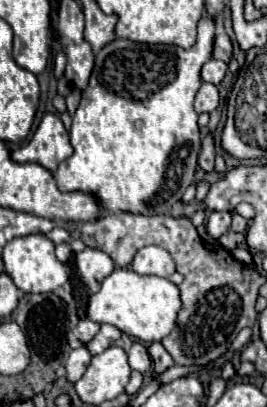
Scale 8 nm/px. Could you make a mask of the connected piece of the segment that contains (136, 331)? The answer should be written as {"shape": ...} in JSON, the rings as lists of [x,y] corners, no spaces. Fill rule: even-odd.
{"shape":[[[114,269],[102,283],[100,291],[88,301],[88,317],[96,323],[108,323],[118,327],[122,333],[140,339],[142,343],[154,343],[166,337],[174,325],[180,311],[180,291],[178,287],[164,279],[152,275],[138,275],[132,269]]]}

